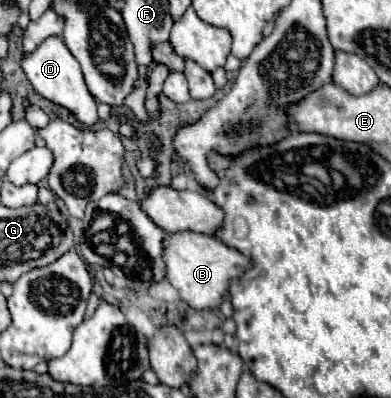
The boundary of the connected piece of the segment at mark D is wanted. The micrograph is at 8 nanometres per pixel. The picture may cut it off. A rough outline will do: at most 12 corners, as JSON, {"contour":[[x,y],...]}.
{"contour":[[60,36],[22,54],[22,70],[46,100],[84,126],[98,120],[78,60]]}

